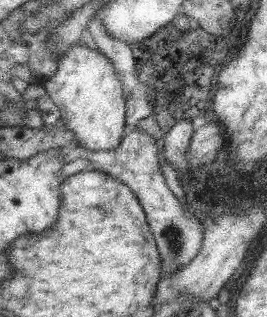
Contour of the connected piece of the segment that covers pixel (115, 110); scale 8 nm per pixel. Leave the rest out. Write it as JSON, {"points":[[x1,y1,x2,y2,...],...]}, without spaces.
{"points":[[69,45,61,57,56,74,42,82,48,98,57,105,61,121,75,135,74,143,88,151,114,151,120,146,125,127,125,107,121,83,117,79,117,69,113,61,99,49,87,45]]}

